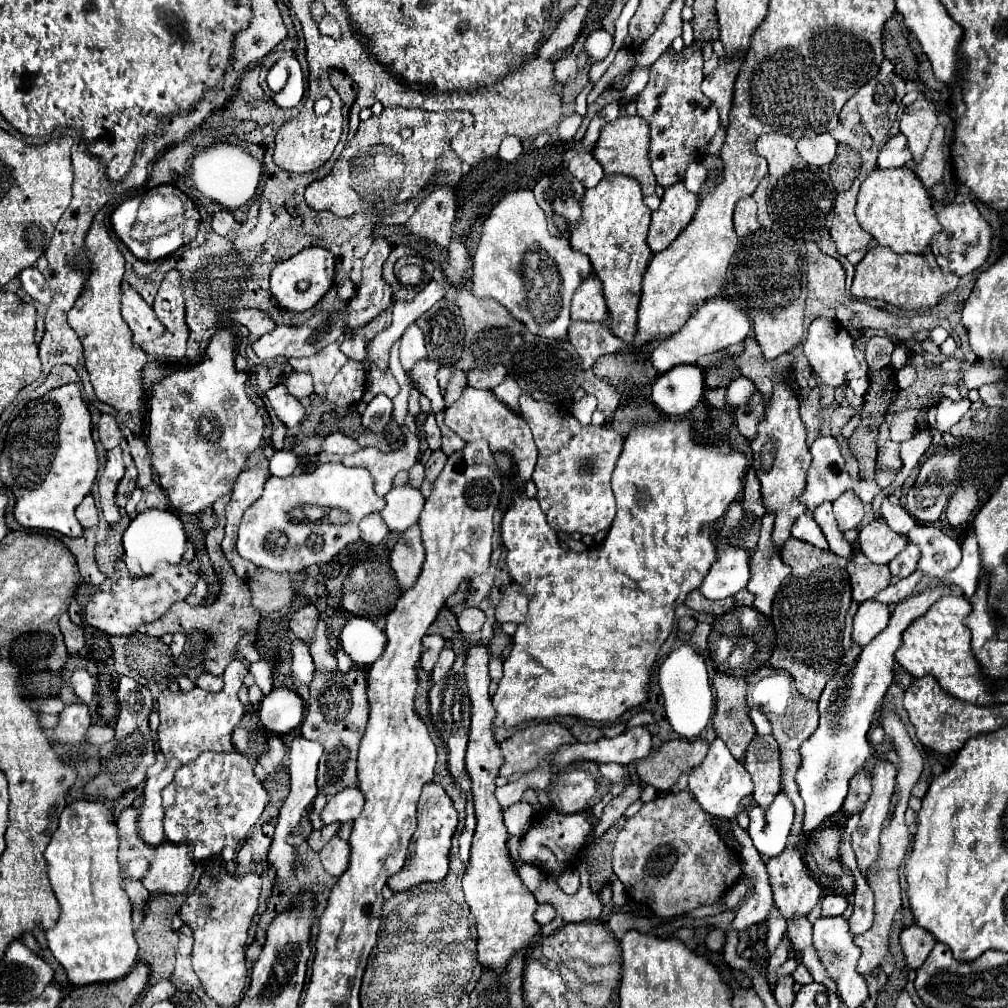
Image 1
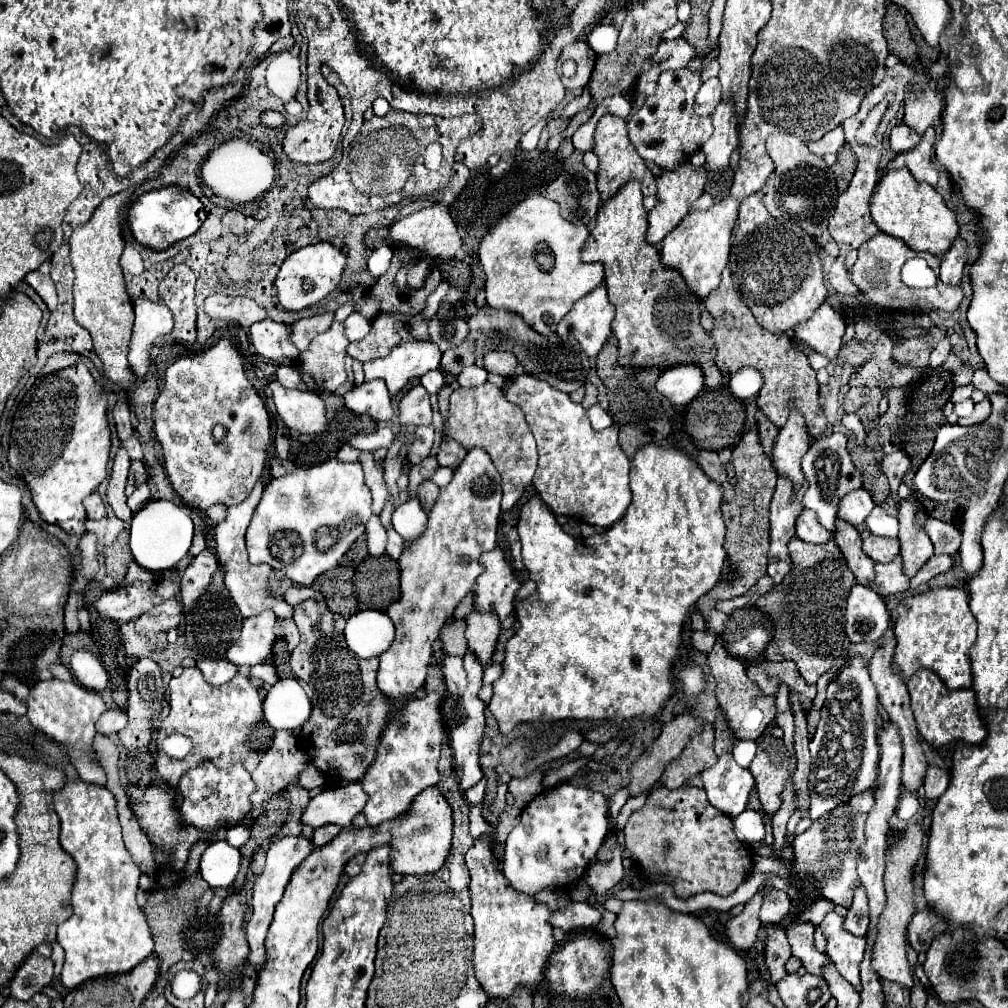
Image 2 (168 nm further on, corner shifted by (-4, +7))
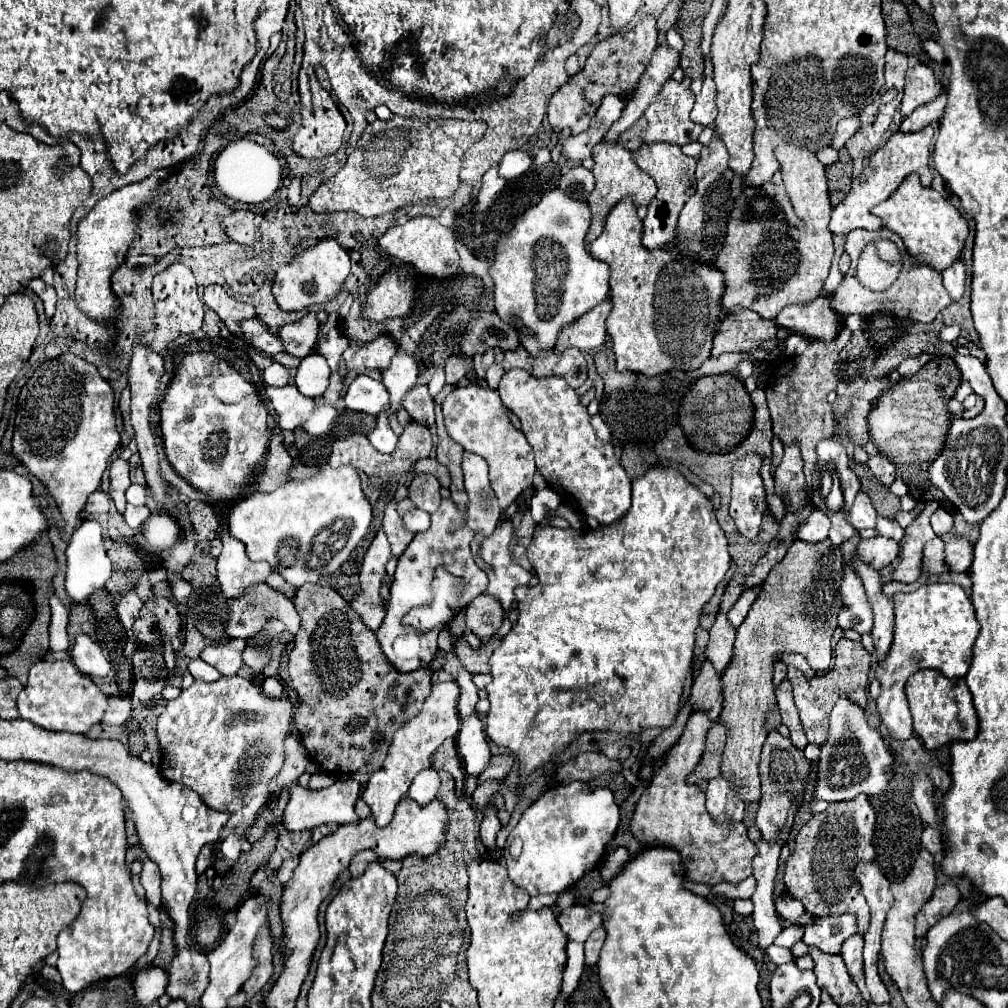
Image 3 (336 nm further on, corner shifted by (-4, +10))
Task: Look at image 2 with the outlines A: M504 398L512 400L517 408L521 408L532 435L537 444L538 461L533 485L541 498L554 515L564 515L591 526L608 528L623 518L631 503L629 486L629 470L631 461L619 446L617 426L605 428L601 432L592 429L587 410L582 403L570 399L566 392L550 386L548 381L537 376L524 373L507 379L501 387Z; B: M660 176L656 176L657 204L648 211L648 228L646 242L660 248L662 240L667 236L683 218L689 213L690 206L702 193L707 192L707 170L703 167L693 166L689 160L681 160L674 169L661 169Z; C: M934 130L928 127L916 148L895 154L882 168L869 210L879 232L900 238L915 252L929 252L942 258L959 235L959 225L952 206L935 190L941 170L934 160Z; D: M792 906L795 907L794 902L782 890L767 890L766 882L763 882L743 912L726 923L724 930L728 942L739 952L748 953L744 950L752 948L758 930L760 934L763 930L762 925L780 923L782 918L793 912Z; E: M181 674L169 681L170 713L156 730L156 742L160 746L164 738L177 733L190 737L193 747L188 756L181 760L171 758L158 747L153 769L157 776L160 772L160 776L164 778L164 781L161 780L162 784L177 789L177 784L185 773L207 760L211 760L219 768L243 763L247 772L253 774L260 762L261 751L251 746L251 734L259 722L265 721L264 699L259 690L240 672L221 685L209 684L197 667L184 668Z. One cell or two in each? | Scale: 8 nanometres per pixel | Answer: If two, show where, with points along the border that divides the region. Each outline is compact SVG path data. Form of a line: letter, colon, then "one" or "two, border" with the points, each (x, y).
A: one
B: one
C: two, border (880, 174), (903, 166), (917, 181), (928, 183), (934, 187)
D: two, border (766, 889), (766, 895), (758, 912), (759, 919), (763, 924)
E: one

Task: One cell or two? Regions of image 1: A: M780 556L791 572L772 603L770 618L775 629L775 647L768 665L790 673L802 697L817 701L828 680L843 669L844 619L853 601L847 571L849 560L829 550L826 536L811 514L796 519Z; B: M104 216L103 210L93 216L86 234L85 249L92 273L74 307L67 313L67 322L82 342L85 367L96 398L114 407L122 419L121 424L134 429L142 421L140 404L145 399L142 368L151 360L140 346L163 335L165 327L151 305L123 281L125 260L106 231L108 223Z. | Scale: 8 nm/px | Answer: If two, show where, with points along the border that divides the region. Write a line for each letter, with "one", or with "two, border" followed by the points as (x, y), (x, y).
A: two, border (791, 537), (794, 536), (814, 546), (828, 550)
B: two, border (123, 281), (119, 294), (120, 313), (132, 333), (132, 340), (139, 346)

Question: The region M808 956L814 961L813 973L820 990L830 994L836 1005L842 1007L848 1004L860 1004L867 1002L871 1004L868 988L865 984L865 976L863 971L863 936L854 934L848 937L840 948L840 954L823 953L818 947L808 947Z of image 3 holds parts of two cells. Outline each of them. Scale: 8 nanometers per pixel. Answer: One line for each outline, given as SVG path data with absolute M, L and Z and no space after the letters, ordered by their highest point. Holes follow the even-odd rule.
M854 934L848 937L840 948L840 956L846 964L847 971L860 994L863 997L863 1002L871 1004L868 988L865 984L865 976L863 971L863 936Z
M808 947L808 956L814 961L813 973L820 990L830 994L836 1005L863 1003L857 985L848 974L846 964L840 954L823 953L818 947Z

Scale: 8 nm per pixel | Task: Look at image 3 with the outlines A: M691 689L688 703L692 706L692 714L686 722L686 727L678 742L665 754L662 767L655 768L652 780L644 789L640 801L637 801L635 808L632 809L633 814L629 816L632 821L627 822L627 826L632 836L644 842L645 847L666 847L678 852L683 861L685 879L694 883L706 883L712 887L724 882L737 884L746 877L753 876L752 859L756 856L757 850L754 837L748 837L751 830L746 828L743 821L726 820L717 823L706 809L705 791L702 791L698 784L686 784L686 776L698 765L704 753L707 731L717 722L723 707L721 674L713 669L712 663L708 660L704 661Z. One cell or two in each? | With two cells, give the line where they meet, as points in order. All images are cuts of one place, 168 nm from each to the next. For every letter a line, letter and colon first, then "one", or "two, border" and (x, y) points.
A: two, border (692, 712), (701, 709), (710, 719), (716, 721)

